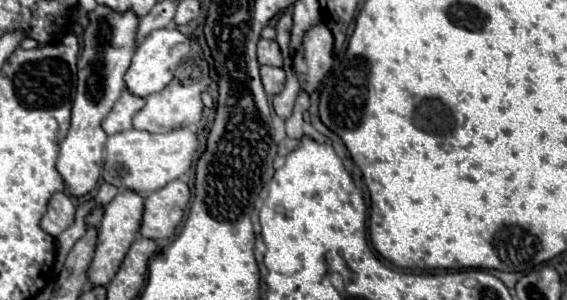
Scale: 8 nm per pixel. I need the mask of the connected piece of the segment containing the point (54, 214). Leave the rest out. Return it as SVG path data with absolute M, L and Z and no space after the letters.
M55 193L49 201L45 217L41 219L41 227L49 235L57 237L69 225L73 225L73 219L75 219L75 203L69 199L67 193Z

